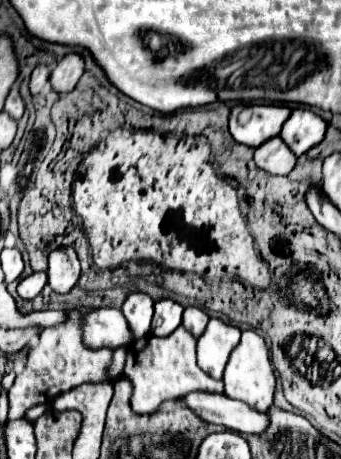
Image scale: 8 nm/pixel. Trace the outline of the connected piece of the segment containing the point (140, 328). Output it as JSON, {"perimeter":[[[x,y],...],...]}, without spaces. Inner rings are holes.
{"perimeter":[[[132,292],[124,300],[122,312],[124,312],[136,340],[150,334],[150,324],[152,324],[152,314],[154,314],[154,300],[150,294]]]}

